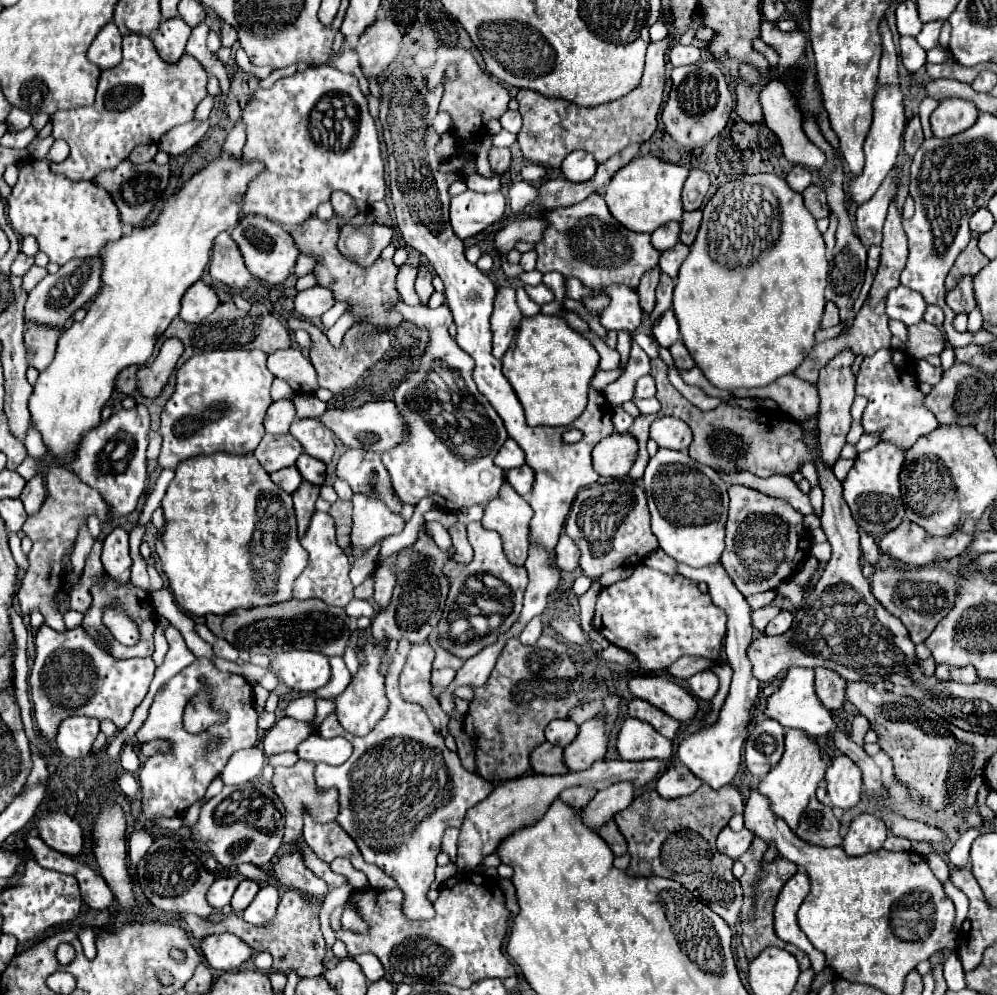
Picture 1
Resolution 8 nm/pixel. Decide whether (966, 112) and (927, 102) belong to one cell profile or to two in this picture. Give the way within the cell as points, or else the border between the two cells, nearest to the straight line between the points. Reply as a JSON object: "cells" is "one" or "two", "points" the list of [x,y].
{"cells":"two","points":[[934,136],[934,133],[932,133],[932,126],[930,125],[930,115],[932,115],[934,109],[938,108],[938,105],[941,102]]}

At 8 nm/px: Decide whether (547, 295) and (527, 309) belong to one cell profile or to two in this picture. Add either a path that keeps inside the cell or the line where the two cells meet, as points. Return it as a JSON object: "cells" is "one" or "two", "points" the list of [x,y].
{"cells":"two","points":[[525,288],[530,296],[530,299],[532,299],[532,301],[535,301],[538,305],[542,306]]}

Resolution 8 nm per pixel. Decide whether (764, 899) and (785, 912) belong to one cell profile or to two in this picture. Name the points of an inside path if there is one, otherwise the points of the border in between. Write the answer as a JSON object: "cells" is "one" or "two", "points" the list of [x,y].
{"cells":"two","points":[[793,876],[786,881],[786,884],[780,891],[773,912],[774,931],[783,942],[791,943],[798,947],[800,951],[806,953],[811,961]]}

